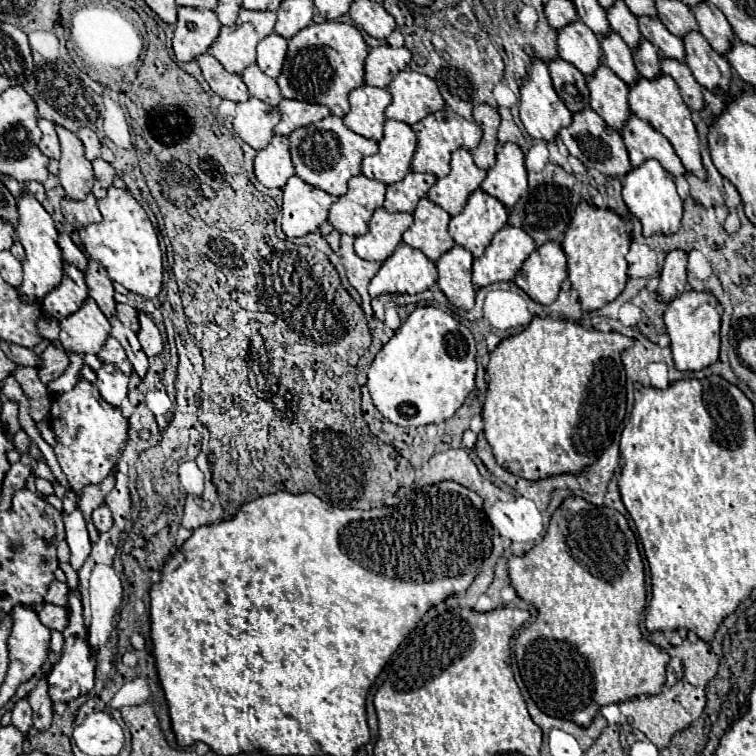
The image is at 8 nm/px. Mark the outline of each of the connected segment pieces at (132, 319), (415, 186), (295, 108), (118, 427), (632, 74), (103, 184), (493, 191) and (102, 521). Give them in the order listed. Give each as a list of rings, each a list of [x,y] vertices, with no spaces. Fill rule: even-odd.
[[[118,303],[116,309],[118,309],[118,319],[122,321],[122,325],[128,327],[128,329],[132,329],[134,333],[138,333],[138,331],[140,331],[138,311],[136,311],[134,307],[130,307],[130,305],[122,305],[122,303]]]
[[[408,173],[402,181],[388,185],[384,209],[390,213],[412,213],[416,203],[426,197],[428,189],[434,185],[436,177],[428,173]]]
[[[282,99],[278,103],[278,111],[282,113],[280,123],[274,127],[276,135],[290,135],[298,127],[306,127],[330,115],[330,111],[322,105],[312,105],[294,99]]]
[[[80,381],[72,391],[54,399],[50,411],[50,425],[56,435],[54,453],[68,477],[72,489],[84,489],[90,483],[100,483],[116,465],[122,447],[128,439],[128,421],[120,409],[110,407],[92,383]]]
[[[614,31],[604,35],[600,39],[600,43],[602,43],[602,51],[604,51],[604,65],[610,67],[628,87],[632,87],[632,83],[636,83],[636,79],[640,79],[640,75],[634,67],[630,47]]]
[[[94,159],[94,161],[92,161],[92,167],[94,167],[94,177],[96,177],[94,187],[92,187],[92,195],[94,195],[96,199],[102,199],[102,197],[106,195],[108,187],[112,185],[112,179],[114,179],[116,173],[114,173],[112,165],[106,163],[104,159]]]
[[[514,143],[502,145],[500,153],[496,155],[496,165],[494,169],[488,171],[480,189],[496,197],[508,209],[512,209],[518,203],[520,195],[528,189],[524,155],[518,145]]]
[[[106,505],[96,507],[94,513],[92,513],[92,521],[94,521],[94,525],[96,525],[96,529],[100,533],[102,531],[108,531],[112,527],[112,513],[110,513],[110,509]]]

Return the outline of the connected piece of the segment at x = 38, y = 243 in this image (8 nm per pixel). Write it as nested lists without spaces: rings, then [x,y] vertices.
[[[22,195],[18,199],[18,211],[20,211],[18,239],[26,253],[26,257],[22,261],[24,283],[22,283],[20,291],[42,299],[60,285],[60,279],[64,275],[64,269],[62,269],[64,259],[62,259],[62,251],[58,247],[58,231],[54,227],[54,219],[46,213],[46,209],[32,195]]]

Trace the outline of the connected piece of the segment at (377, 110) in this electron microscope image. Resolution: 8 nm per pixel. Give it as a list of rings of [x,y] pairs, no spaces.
[[[362,85],[350,91],[350,111],[344,117],[344,125],[372,141],[380,141],[384,131],[384,109],[390,105],[392,95],[388,89]]]

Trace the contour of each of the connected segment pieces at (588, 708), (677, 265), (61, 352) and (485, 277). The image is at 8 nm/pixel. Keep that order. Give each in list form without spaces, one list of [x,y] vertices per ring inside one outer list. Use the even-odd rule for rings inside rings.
[[[568,497],[552,515],[550,525],[546,529],[544,539],[526,555],[522,557],[510,557],[508,561],[510,567],[510,585],[514,587],[516,595],[520,599],[524,599],[526,603],[532,603],[538,611],[538,617],[534,623],[530,623],[516,639],[514,645],[514,653],[516,653],[516,663],[522,675],[522,681],[532,697],[532,701],[538,705],[538,709],[550,717],[558,717],[558,719],[568,719],[580,727],[588,727],[594,719],[594,715],[600,711],[600,707],[608,705],[608,703],[622,703],[626,699],[638,697],[638,695],[658,695],[664,681],[666,681],[666,665],[670,661],[670,657],[660,651],[654,645],[648,645],[648,641],[642,639],[640,633],[640,615],[644,613],[646,607],[646,585],[644,585],[644,565],[642,565],[642,557],[638,553],[638,545],[636,545],[636,537],[628,527],[628,521],[622,513],[618,513],[616,509],[608,509],[608,507],[594,507],[588,501],[584,501],[582,497]]]
[[[684,251],[668,253],[656,289],[658,301],[670,303],[672,299],[676,299],[676,295],[682,295],[686,291],[686,279],[688,279],[686,263],[688,263],[688,255]]]
[[[48,345],[46,351],[42,353],[42,367],[38,369],[42,383],[50,383],[56,377],[60,377],[68,365],[70,365],[68,351],[62,345]]]
[[[506,225],[492,237],[484,255],[474,259],[472,283],[486,287],[498,281],[512,281],[534,249],[536,245],[528,233]]]

